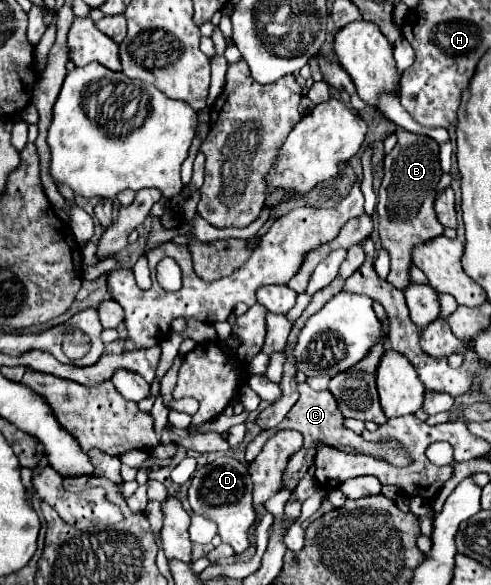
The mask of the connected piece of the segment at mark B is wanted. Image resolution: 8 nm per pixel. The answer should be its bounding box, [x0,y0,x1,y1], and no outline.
[377,127,443,289]

